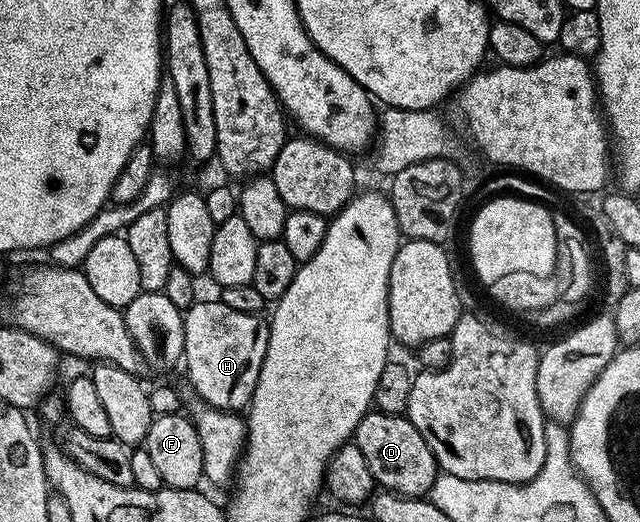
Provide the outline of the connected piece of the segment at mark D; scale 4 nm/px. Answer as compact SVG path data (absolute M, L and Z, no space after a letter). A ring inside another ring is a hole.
M371 411L366 413L356 427L352 443L360 447L364 460L368 462L368 471L372 471L375 486L387 493L398 493L401 497L425 498L440 472L438 461L432 455L424 435L405 415L388 415Z

